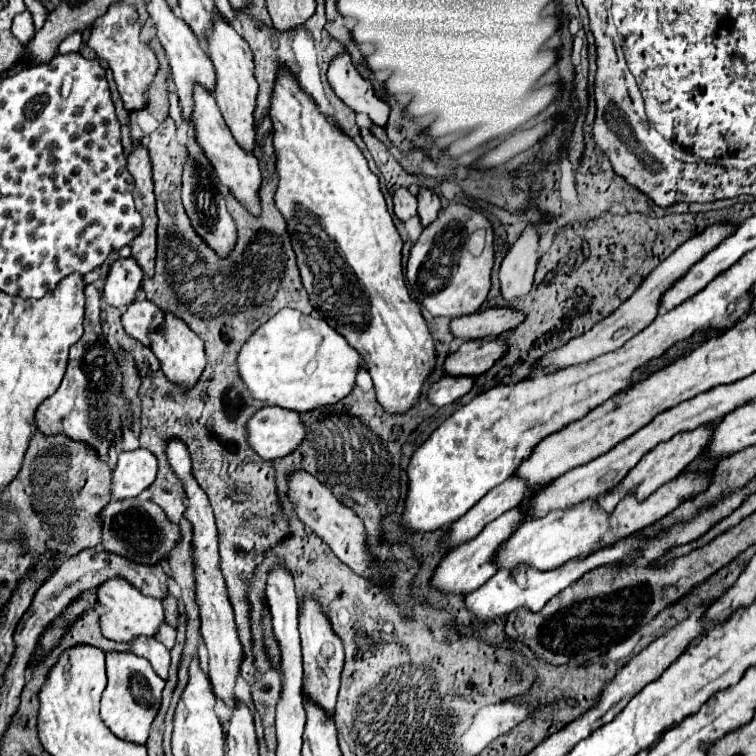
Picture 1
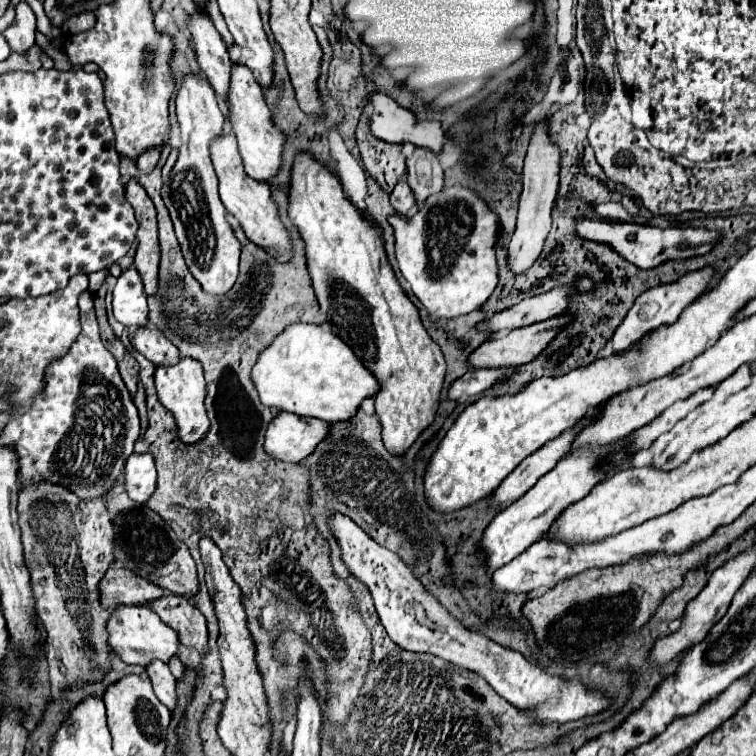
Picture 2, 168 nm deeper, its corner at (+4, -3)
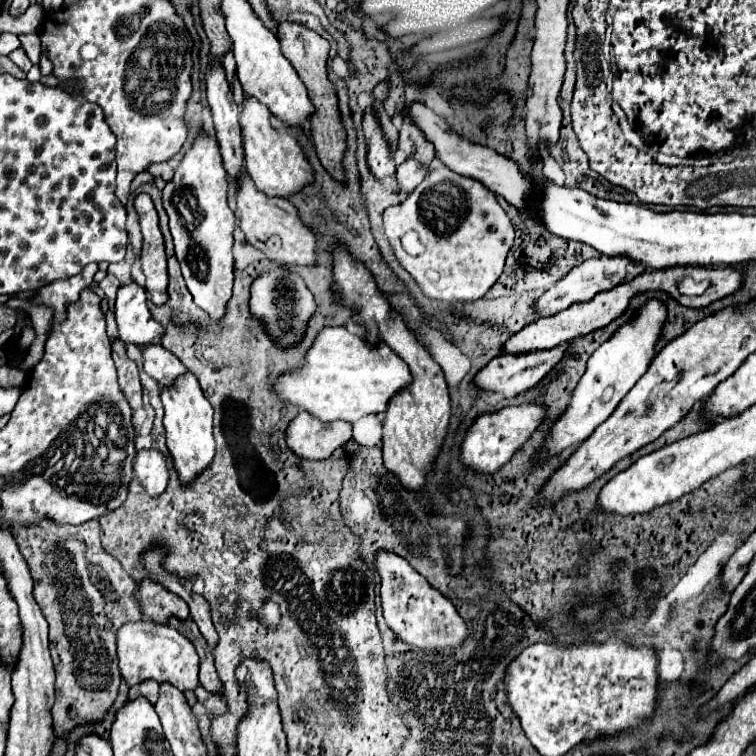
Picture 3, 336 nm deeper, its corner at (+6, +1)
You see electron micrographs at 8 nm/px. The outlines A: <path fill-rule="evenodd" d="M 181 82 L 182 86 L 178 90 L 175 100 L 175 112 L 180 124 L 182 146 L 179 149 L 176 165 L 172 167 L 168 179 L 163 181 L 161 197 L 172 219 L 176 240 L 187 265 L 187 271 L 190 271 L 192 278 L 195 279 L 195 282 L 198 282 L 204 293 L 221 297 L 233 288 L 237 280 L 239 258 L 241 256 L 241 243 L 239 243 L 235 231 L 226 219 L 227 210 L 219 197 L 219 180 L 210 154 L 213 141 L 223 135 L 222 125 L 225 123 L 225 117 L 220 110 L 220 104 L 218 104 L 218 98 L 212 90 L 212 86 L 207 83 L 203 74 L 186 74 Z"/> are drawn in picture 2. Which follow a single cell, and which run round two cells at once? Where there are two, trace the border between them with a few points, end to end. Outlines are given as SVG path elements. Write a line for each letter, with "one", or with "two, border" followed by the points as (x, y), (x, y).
A: one

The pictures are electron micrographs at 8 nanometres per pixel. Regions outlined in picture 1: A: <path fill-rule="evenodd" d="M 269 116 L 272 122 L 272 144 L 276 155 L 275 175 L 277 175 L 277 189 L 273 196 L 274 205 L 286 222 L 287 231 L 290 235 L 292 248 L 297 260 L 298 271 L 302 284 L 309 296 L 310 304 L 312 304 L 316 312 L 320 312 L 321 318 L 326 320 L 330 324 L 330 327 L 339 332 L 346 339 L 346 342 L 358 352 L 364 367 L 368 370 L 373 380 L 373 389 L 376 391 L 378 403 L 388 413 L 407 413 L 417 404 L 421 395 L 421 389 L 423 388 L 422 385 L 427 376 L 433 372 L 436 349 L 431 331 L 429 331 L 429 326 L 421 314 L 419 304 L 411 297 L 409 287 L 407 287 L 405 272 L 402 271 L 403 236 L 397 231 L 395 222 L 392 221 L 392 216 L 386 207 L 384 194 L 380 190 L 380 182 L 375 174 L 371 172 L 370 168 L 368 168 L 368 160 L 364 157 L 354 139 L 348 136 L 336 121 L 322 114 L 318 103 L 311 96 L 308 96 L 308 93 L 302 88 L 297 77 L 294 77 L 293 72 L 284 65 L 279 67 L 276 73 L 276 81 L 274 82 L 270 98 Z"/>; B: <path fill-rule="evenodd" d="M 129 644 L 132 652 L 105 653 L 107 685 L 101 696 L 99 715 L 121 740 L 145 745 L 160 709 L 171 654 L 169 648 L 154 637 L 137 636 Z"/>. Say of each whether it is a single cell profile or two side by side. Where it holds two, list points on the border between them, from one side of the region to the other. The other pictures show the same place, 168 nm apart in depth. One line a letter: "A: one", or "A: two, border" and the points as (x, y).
A: one
B: two, border (131, 652), (144, 657), (164, 681)

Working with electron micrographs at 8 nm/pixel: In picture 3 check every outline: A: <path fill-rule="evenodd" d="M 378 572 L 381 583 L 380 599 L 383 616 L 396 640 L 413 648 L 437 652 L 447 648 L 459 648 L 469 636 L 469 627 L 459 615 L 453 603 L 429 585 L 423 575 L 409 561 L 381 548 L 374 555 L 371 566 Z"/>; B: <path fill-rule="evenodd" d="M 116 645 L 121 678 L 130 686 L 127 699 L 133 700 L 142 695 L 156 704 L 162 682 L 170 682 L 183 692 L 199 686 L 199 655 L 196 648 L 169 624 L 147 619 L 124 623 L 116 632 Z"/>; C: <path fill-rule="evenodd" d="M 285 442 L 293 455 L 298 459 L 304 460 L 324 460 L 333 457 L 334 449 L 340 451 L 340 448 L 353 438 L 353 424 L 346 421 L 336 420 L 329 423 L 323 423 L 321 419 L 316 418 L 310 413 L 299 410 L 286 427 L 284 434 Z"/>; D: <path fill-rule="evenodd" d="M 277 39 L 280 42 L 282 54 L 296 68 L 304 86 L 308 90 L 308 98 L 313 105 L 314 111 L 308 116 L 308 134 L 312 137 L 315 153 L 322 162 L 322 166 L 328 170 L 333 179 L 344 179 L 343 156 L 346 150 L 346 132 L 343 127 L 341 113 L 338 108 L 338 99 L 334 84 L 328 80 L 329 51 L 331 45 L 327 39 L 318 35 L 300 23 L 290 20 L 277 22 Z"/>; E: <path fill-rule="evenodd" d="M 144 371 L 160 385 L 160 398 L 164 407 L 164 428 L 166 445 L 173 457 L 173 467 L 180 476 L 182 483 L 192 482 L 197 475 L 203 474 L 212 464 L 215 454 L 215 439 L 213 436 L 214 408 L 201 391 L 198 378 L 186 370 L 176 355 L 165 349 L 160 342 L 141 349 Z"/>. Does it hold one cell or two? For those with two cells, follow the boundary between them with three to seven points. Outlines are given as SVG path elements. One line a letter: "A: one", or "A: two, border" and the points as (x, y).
A: one
B: two, border (159, 683), (153, 678), (146, 678), (130, 686)
C: one
D: one
E: two, border (187, 370), (170, 385), (160, 386)

